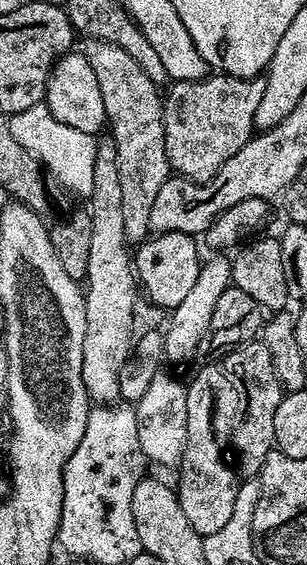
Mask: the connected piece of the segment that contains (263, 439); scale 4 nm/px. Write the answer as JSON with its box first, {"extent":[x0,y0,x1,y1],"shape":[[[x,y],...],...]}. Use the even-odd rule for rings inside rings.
{"extent":[230,341,285,477],"shape":[[[262,341],[243,343],[239,354],[252,355],[252,379],[243,380],[242,391],[246,396],[244,418],[236,425],[230,436],[230,447],[236,450],[235,466],[244,477],[259,476],[266,457],[274,450],[274,413],[285,397],[285,389],[280,383],[278,373],[274,369],[274,361],[270,349]]]}

